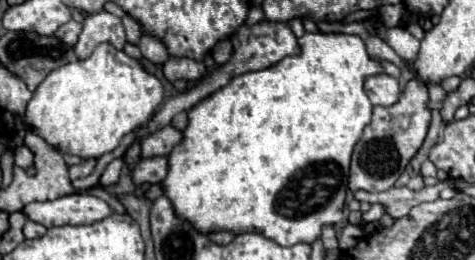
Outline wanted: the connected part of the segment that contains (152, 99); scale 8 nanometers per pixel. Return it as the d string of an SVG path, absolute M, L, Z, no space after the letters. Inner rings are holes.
M99 44L87 60L55 68L39 84L27 106L25 124L59 152L99 158L115 150L125 134L145 124L163 102L163 94L161 80L147 72L141 60L131 58L113 44Z

